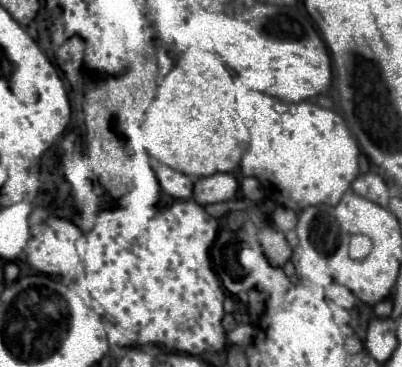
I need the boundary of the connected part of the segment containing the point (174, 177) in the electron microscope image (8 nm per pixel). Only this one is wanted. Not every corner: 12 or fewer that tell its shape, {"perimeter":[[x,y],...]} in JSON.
{"perimeter":[[172,167],[156,171],[164,193],[192,197],[192,179]]}

